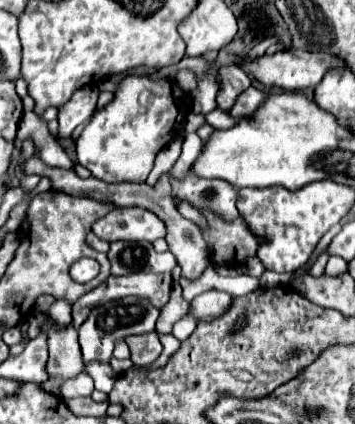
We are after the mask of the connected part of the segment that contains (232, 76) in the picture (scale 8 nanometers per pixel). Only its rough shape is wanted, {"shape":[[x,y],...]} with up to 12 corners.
{"shape":[[237,65],[219,67],[217,107],[229,111],[253,81]]}

